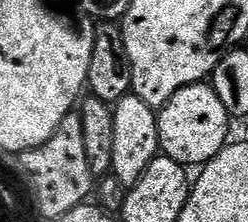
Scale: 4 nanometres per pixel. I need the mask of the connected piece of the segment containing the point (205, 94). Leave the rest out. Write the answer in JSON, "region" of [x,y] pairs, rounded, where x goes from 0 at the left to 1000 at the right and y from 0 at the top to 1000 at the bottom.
{"region":[[[798,374],[738,392],[706,410],[706,428],[690,428],[677,464],[633,509],[645,685],[726,743],[823,752],[891,689],[927,631],[923,559],[931,532],[915,482],[899,482],[899,446],[867,428],[855,378]]]}

